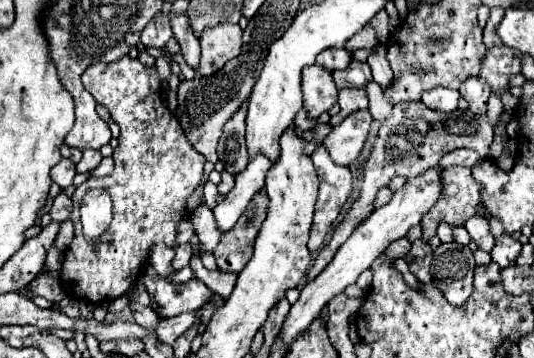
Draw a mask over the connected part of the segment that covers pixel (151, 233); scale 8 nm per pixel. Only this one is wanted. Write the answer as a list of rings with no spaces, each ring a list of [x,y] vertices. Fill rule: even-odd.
[[[123,56],[111,64],[91,64],[83,72],[83,86],[93,94],[93,98],[107,106],[113,120],[119,124],[119,146],[113,150],[115,170],[105,178],[89,178],[83,182],[73,194],[73,212],[71,220],[75,224],[75,238],[64,252],[63,268],[61,268],[61,284],[69,294],[69,288],[75,296],[87,298],[89,302],[109,302],[129,292],[129,288],[137,282],[141,266],[147,262],[151,246],[163,242],[167,246],[175,246],[175,228],[187,216],[187,198],[195,192],[203,176],[205,156],[201,156],[185,138],[177,118],[169,112],[161,100],[161,80],[155,66],[145,66],[137,58]],[[91,188],[105,188],[113,200],[113,220],[107,230],[107,236],[101,240],[85,240],[81,232],[80,204],[81,198]]]

